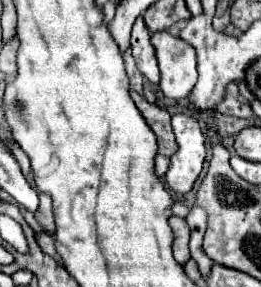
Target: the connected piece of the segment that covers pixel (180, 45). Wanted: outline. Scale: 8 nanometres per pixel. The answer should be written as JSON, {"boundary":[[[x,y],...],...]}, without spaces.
{"boundary":[[[154,33],[152,43],[160,63],[160,89],[170,99],[186,99],[196,85],[196,51],[184,39],[170,33]]]}

